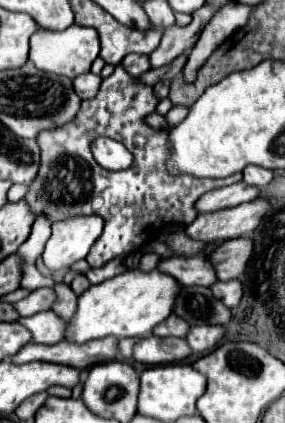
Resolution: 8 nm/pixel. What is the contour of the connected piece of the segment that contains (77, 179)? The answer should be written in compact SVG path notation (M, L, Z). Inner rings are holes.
M117 66L115 72L101 82L97 96L81 102L71 122L53 130L43 130L37 136L41 166L35 180L29 184L25 202L35 216L45 216L51 222L91 214L101 216L105 228L87 258L91 268L101 268L115 258L135 252L147 242L147 230L155 226L161 230L175 222L191 224L197 218L195 202L201 194L241 180L241 174L223 180L207 178L203 182L195 182L195 178L167 178L167 170L163 170L163 158L167 158L167 130L153 130L145 124L145 116L155 112L157 104L153 88L139 86L135 78ZM99 136L129 140L129 146L135 146L133 166L119 172L97 168L91 144Z

